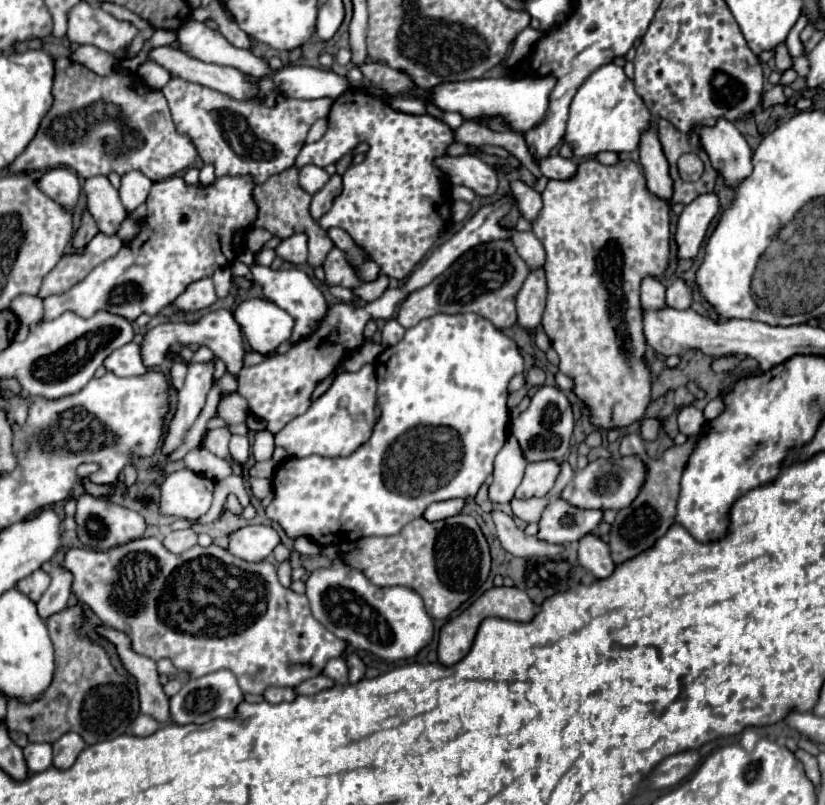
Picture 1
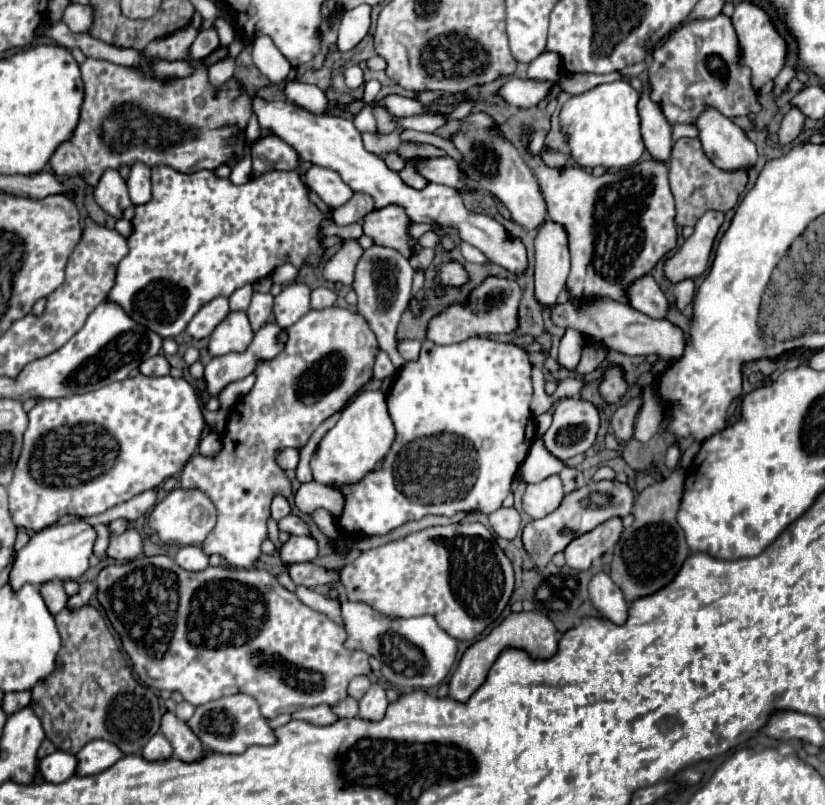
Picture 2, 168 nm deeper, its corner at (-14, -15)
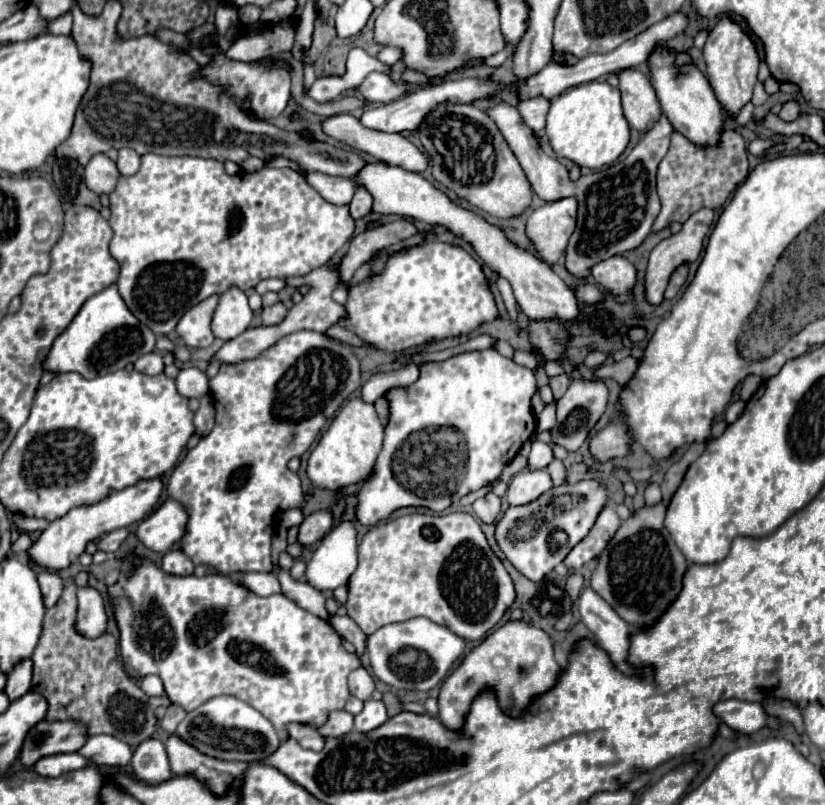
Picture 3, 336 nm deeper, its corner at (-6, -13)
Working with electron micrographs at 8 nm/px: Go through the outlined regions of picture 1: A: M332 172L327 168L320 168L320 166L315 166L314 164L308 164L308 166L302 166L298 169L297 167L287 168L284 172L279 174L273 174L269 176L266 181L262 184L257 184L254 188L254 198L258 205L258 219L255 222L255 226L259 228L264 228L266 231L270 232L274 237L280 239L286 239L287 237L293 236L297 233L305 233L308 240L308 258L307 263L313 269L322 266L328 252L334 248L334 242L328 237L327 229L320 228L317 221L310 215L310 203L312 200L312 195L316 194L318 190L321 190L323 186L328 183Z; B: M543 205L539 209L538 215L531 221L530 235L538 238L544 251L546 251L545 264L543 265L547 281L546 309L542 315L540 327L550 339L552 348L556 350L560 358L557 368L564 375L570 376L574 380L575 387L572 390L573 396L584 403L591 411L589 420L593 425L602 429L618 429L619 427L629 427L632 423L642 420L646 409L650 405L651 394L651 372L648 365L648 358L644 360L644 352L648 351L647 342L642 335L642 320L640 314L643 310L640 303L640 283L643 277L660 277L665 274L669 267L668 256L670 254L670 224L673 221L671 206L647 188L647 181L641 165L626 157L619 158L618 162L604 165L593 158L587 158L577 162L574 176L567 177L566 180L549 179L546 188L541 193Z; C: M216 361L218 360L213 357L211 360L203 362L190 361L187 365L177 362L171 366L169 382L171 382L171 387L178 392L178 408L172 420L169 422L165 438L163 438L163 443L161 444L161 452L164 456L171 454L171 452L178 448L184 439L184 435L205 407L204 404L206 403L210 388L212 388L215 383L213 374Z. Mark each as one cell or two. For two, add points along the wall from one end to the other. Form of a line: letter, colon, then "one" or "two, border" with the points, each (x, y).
A: two, border (298, 169), (299, 185), (311, 195)
B: one
C: two, border (187, 365), (185, 379), (178, 392)

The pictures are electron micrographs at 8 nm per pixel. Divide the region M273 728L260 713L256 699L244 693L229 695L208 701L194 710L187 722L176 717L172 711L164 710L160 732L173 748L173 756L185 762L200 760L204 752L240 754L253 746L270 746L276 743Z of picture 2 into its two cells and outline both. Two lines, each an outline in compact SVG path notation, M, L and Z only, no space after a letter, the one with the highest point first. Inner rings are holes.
M244 693L220 697L199 705L187 724L200 739L205 752L240 754L253 746L270 746L276 743L274 729L260 713L256 699Z
M164 710L159 733L170 741L176 759L192 762L204 756L205 750L200 739L194 735L187 722L178 719L174 712Z

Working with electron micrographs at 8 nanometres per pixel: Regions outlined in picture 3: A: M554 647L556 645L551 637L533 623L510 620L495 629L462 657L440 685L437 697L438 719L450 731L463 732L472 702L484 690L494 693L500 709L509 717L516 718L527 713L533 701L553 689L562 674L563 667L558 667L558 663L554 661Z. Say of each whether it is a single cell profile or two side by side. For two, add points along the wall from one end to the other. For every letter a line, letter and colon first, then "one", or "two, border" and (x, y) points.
A: one

